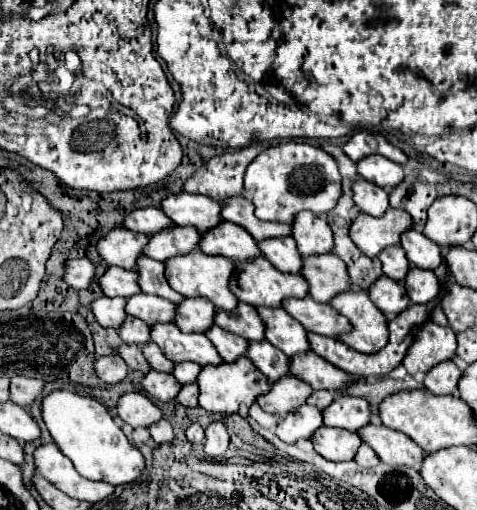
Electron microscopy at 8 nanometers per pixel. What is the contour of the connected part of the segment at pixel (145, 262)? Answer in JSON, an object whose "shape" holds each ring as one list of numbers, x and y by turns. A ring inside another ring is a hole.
{"shape":[[140,255,138,257,138,285,144,293,148,295,158,295,158,297,164,297,172,303,180,303,184,297,178,295,168,283,166,283,166,277,164,277,164,267,162,263,158,261,152,261,150,257,146,255]]}

